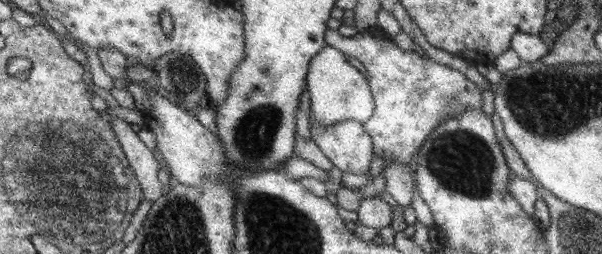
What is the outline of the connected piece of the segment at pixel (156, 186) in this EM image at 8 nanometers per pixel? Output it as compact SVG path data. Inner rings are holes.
M117 116L111 118L110 122L113 130L117 132L117 138L120 138L120 144L125 149L128 161L136 171L136 177L140 179L141 186L144 187L145 199L153 204L153 201L159 200L165 192L165 186L157 177L160 164L147 145L139 139L139 135L133 131L131 123Z

